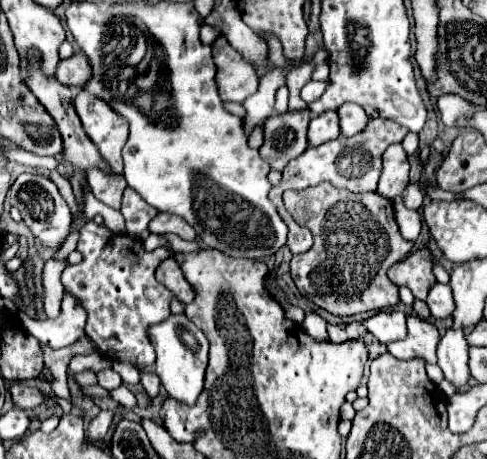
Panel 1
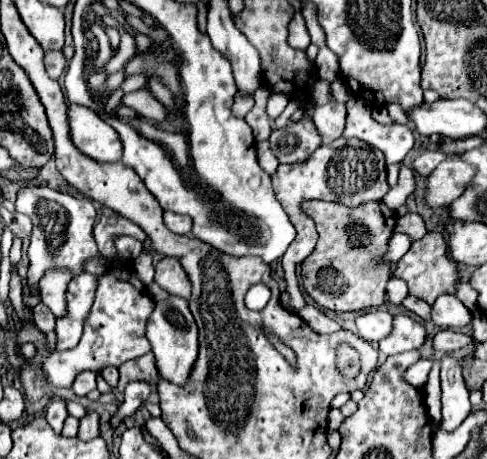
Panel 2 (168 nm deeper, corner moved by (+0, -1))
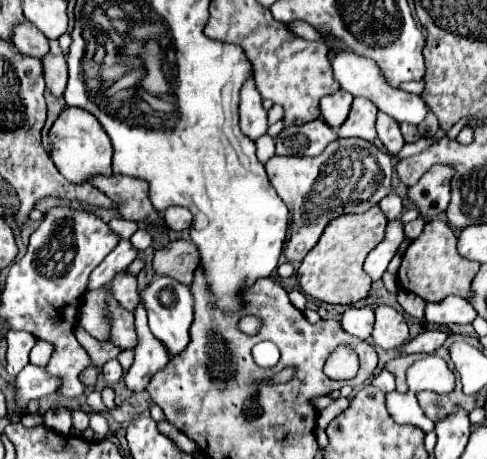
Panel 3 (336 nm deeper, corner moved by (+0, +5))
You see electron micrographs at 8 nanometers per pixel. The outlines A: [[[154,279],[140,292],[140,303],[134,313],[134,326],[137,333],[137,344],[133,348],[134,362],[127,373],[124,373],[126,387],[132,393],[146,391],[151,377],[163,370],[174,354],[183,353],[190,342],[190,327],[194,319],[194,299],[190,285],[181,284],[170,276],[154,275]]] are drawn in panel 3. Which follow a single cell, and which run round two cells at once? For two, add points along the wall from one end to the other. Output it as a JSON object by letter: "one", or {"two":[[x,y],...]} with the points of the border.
{"A":{"two":[[141,302],[146,312],[147,325],[150,331],[172,356]]}}

